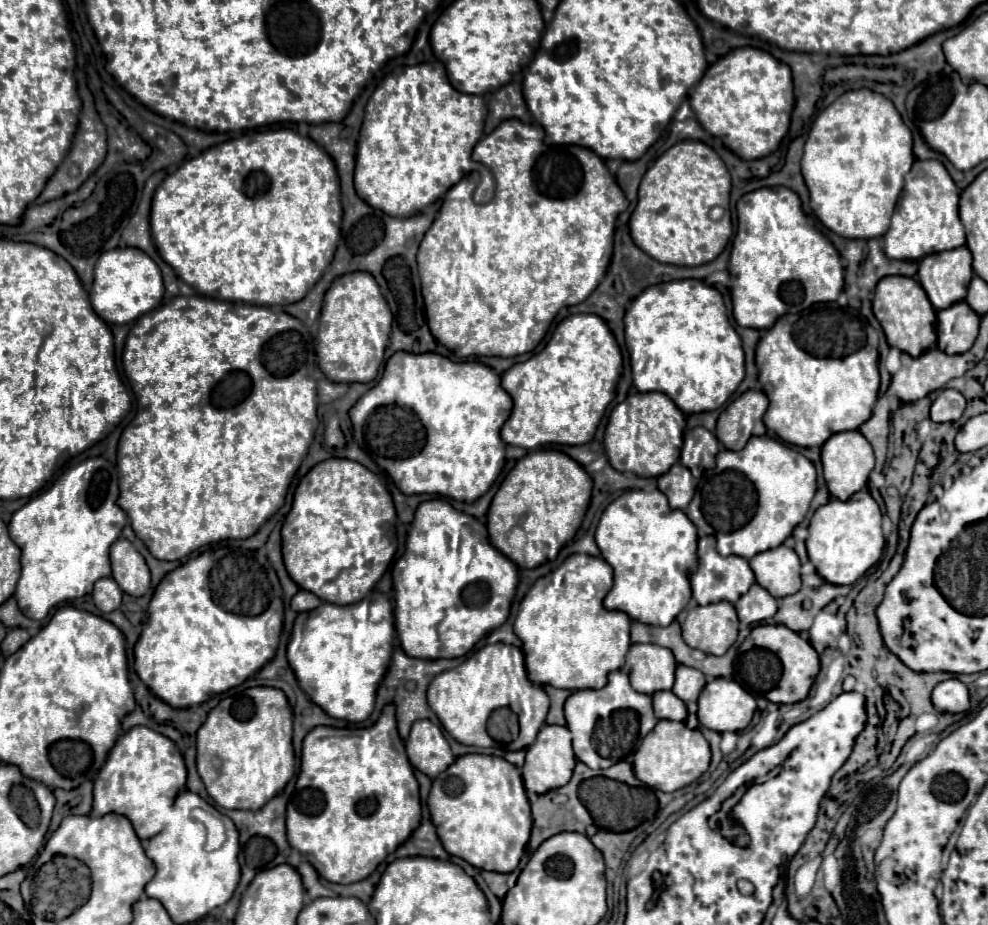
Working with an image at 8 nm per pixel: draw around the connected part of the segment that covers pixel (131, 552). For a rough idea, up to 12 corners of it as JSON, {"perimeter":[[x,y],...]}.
{"perimeter":[[125,537],[111,545],[113,579],[125,593],[149,591],[149,567]]}

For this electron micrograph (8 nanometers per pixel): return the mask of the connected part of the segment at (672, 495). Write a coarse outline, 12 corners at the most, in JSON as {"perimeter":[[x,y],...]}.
{"perimeter":[[675,463],[657,477],[671,509],[685,511],[693,498],[691,471]]}

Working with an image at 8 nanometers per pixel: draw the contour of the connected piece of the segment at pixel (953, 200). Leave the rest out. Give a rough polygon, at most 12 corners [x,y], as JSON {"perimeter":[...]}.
{"perimeter":[[915,159],[883,251],[919,261],[965,245],[959,189]]}

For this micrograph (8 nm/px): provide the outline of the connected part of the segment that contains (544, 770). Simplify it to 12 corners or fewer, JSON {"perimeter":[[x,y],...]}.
{"perimeter":[[543,725],[527,749],[523,783],[547,793],[575,767],[571,731]]}

